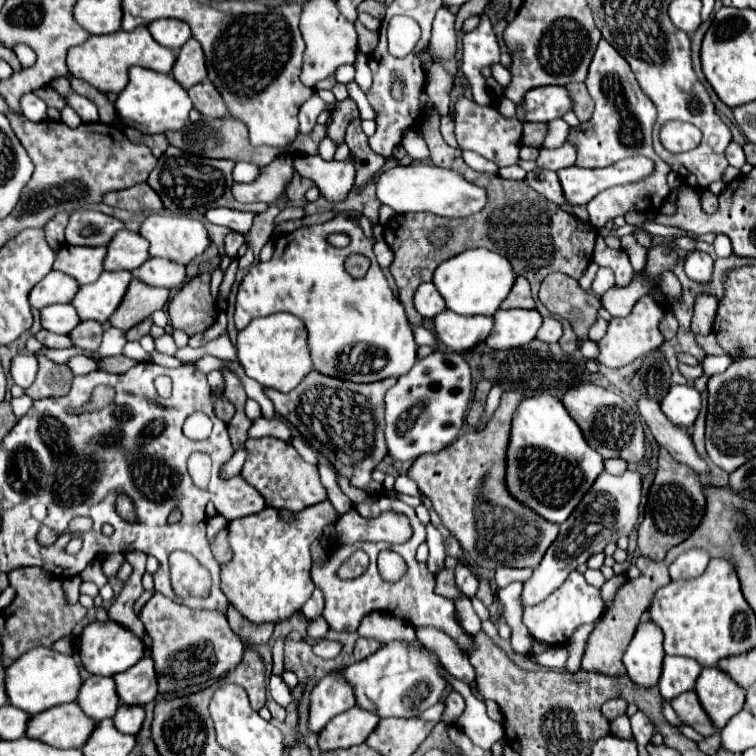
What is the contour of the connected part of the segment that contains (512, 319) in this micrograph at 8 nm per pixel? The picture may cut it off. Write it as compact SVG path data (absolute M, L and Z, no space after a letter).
M499 309L495 315L495 327L491 335L487 337L487 345L491 349L511 349L511 347L523 347L529 341L535 339L543 317L537 309Z

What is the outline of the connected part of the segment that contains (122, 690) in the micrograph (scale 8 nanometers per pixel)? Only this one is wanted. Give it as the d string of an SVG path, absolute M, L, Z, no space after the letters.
M143 657L131 669L115 675L117 695L127 705L147 705L157 697L157 673L153 659Z

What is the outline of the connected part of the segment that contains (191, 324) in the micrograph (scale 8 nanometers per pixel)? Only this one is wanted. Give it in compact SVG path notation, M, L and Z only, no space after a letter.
M203 273L181 285L167 311L173 329L181 329L193 337L217 321L217 307L209 291L209 281L209 273Z

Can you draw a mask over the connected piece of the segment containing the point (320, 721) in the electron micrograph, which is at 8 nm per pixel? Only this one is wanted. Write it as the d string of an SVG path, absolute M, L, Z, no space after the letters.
M333 673L319 681L311 693L311 711L309 711L309 731L319 733L327 721L335 715L351 709L355 705L355 693L349 681L345 683L341 675Z

